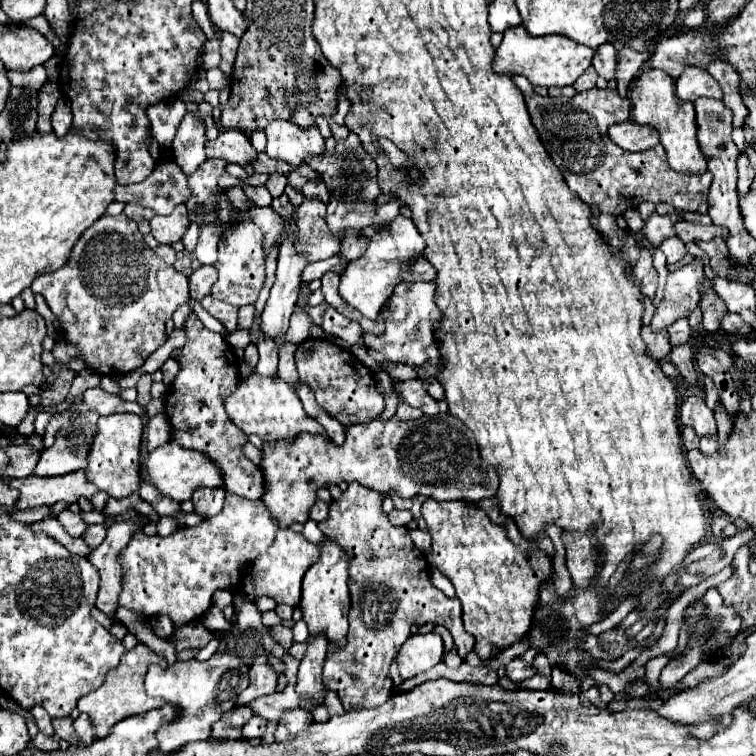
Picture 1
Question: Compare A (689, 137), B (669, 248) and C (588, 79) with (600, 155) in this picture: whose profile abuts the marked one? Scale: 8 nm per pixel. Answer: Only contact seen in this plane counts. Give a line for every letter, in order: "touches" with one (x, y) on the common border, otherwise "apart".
A: touches (676, 170)
B: apart
C: touches (586, 90)

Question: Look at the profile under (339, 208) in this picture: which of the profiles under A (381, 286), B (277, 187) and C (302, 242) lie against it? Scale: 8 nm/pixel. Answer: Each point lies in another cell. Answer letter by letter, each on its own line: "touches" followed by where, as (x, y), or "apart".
A: touches (387, 225)
B: apart
C: touches (331, 231)

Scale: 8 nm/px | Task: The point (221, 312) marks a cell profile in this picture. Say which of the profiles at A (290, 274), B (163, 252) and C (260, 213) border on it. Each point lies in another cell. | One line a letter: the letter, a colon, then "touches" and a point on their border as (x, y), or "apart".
A: apart
B: apart
C: apart

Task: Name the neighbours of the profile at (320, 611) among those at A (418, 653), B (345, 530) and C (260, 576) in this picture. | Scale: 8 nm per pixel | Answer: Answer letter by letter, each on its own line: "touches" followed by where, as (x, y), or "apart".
A: apart
B: touches (348, 589)
C: touches (305, 573)

